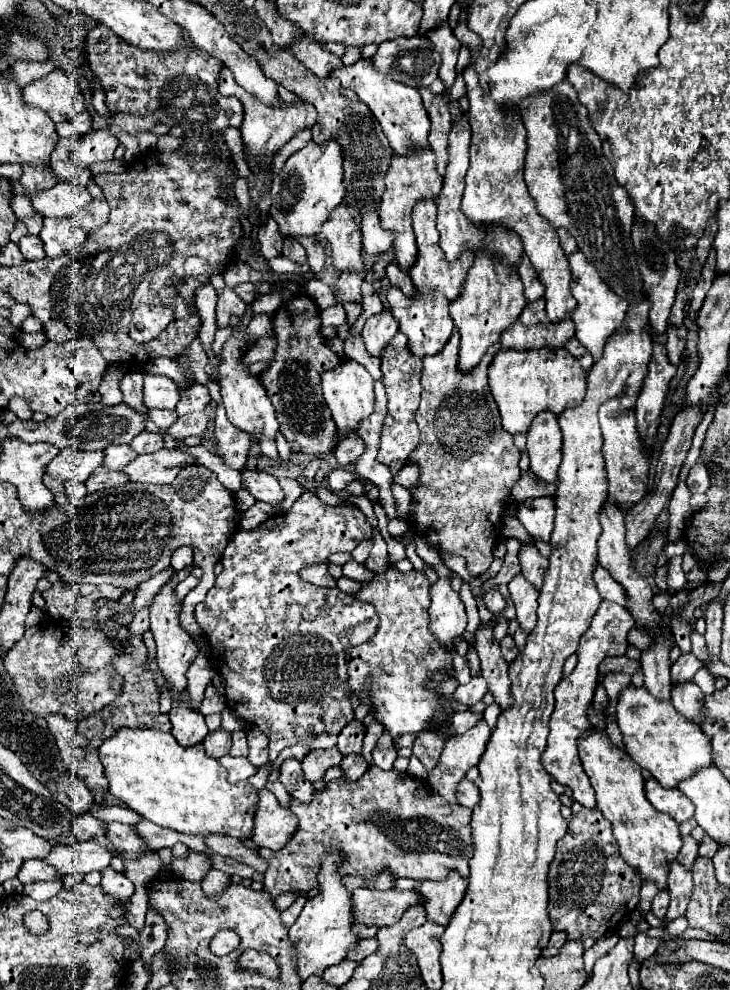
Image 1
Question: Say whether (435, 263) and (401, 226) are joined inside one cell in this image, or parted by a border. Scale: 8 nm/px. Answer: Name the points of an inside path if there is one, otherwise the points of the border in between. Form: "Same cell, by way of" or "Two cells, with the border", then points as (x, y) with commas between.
Two cells, with the border (409, 275), (409, 270), (417, 261), (418, 254), (416, 236), (412, 225), (413, 210), (420, 201), (435, 201)

